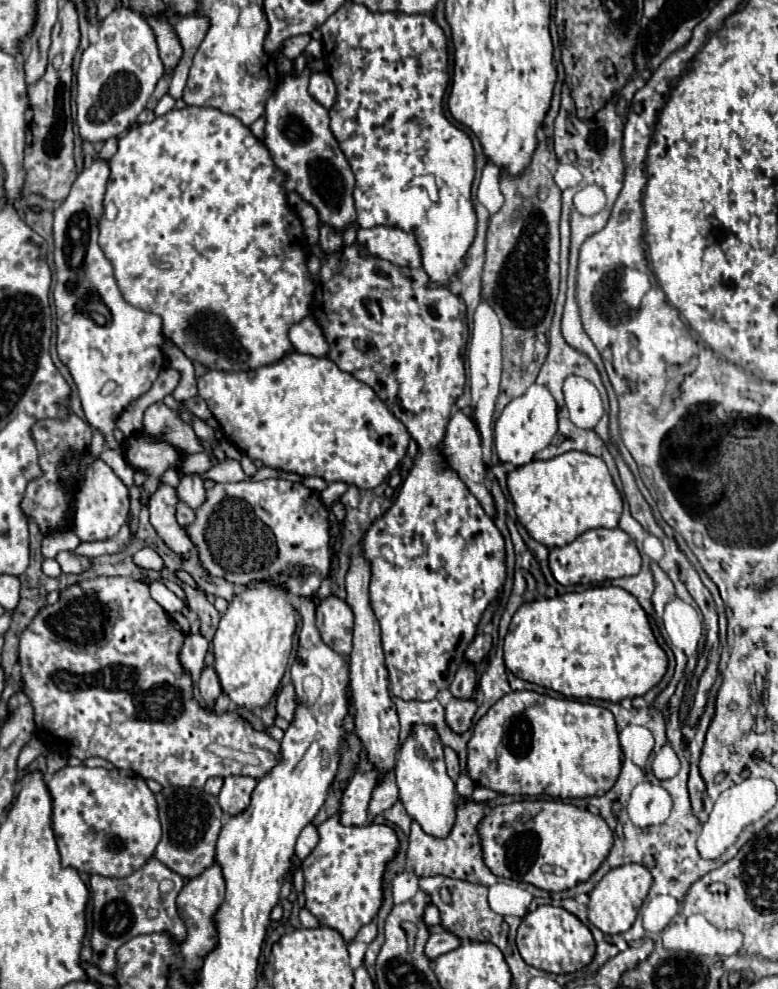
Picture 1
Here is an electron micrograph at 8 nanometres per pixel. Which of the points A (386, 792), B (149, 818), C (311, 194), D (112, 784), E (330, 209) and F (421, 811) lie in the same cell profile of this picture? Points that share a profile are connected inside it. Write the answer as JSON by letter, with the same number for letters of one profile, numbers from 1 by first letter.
{"A":1,"B":2,"C":3,"D":2,"E":3,"F":4}

